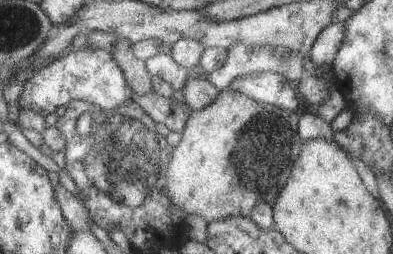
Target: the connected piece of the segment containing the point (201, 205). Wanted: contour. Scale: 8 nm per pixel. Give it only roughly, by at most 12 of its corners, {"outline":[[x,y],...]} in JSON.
{"outline":[[229,89],[173,150],[175,206],[207,224],[274,206],[303,112]]}

